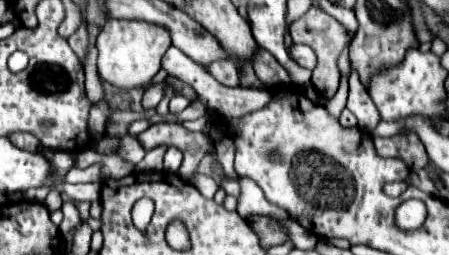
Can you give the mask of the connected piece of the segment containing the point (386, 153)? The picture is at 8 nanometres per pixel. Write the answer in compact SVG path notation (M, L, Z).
M408 134L408 138L400 138L400 136L374 138L374 148L376 148L378 156L400 158L412 170L426 168L430 164L424 144L418 138L412 138L412 134Z

